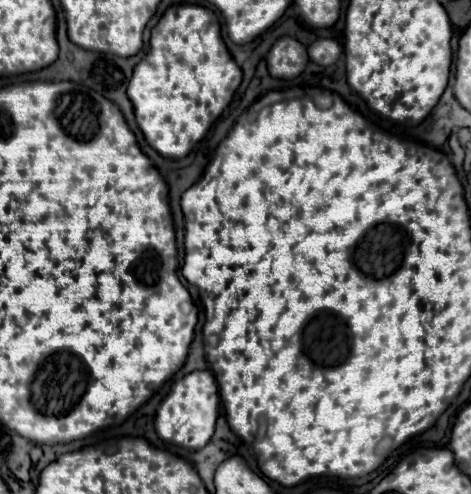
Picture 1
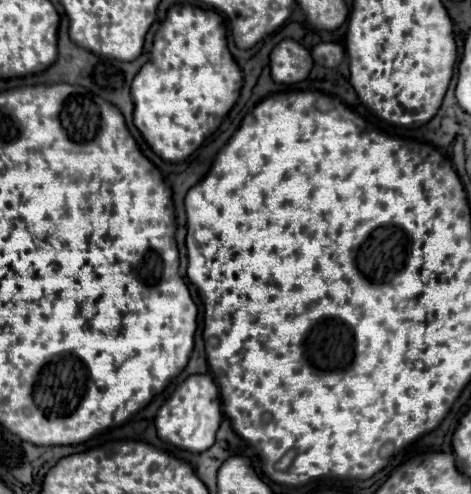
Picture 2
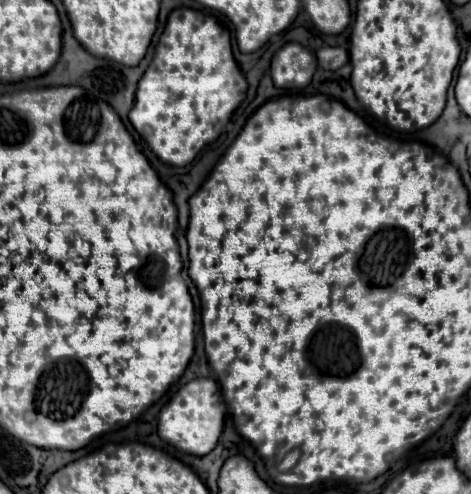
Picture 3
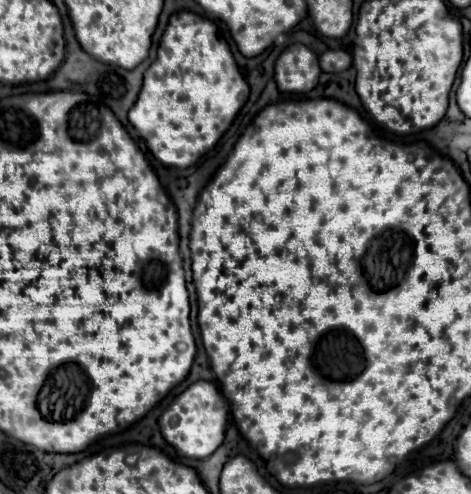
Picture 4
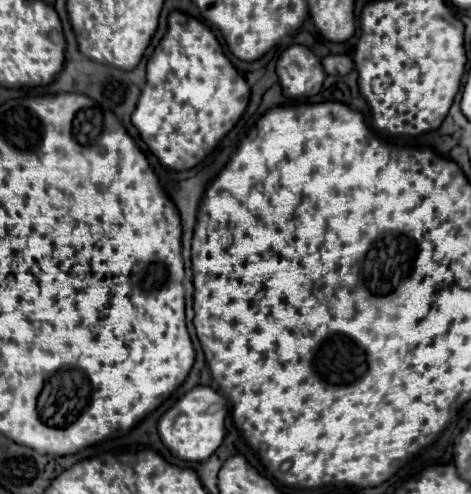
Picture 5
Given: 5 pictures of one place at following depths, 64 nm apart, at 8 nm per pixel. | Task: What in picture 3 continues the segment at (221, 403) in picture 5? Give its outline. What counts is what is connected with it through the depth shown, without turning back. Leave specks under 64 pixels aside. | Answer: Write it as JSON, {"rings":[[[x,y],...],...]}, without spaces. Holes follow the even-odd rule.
{"rings":[[[196,378],[182,386],[178,394],[162,408],[158,416],[158,434],[168,444],[192,456],[206,456],[218,444],[218,438],[224,428],[226,404],[222,402],[222,394],[218,384],[212,378]]]}

